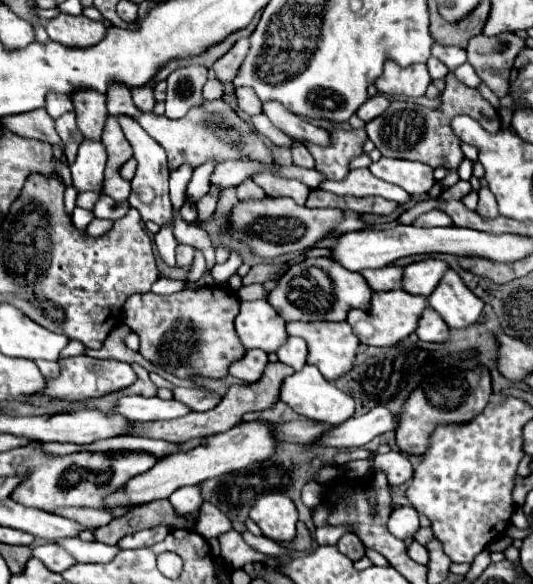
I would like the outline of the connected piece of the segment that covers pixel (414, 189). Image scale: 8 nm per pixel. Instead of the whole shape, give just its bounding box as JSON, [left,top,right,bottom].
[369,157,435,195]

